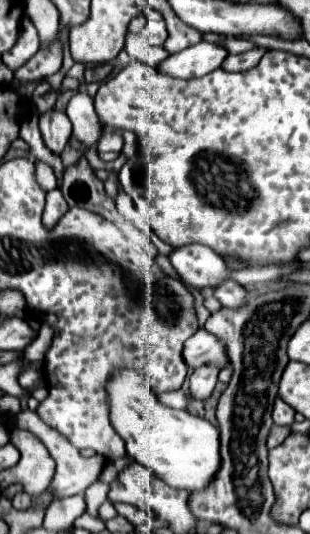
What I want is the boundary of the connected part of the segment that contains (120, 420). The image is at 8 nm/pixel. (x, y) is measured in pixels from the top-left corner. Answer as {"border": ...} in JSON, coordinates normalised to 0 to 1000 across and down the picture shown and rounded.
{"border":[[[390,693],[365,715],[352,715],[352,760],[358,760],[358,783],[377,813],[403,824],[410,850],[474,873],[500,884],[506,895],[519,895],[532,906],[610,921],[642,921],[681,906],[700,880],[713,876],[713,850],[706,850],[706,805],[674,794],[655,783],[616,779],[603,768],[558,768],[539,760],[519,760],[506,753],[500,734],[474,723],[468,708],[442,700],[442,693]]]}

